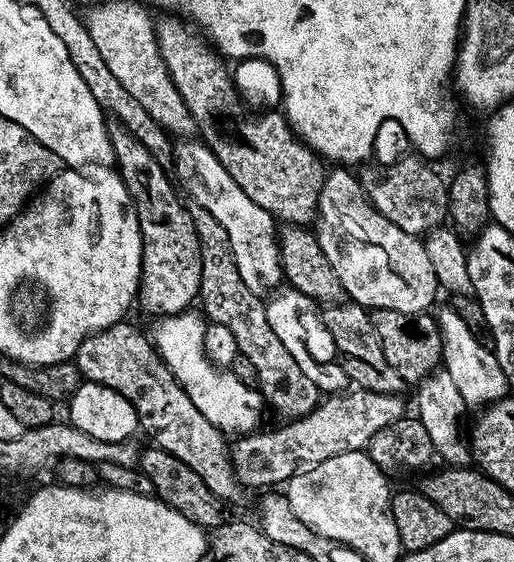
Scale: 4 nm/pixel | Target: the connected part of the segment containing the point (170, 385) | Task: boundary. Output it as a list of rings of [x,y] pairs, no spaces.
[[[128,323],[111,324],[109,328],[87,336],[76,351],[76,369],[85,381],[101,384],[122,394],[137,412],[137,422],[143,434],[145,432],[152,439],[149,441],[155,447],[186,462],[186,466],[202,477],[218,498],[232,502],[242,491],[242,485],[232,468],[232,453],[229,441],[224,441],[227,440],[225,433],[202,418],[202,410],[190,402],[186,390],[156,351],[155,343]]]

